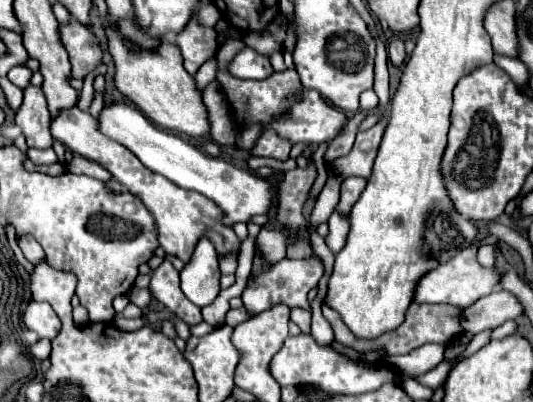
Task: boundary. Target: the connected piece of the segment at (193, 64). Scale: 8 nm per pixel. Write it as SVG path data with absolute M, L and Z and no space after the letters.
M193 17L189 25L177 35L177 45L181 49L183 65L186 71L194 76L201 65L215 55L217 31L209 27L201 27Z

